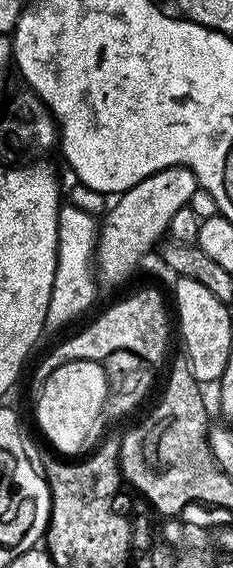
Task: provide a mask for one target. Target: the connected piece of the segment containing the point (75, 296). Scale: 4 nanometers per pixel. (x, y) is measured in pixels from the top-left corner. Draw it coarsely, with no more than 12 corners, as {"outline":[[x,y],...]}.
{"outline":[[61,205],[56,275],[45,327],[64,326],[96,298],[84,286],[94,222]]}

